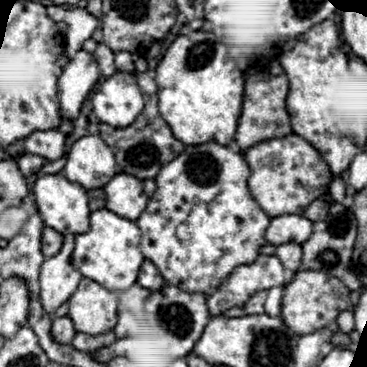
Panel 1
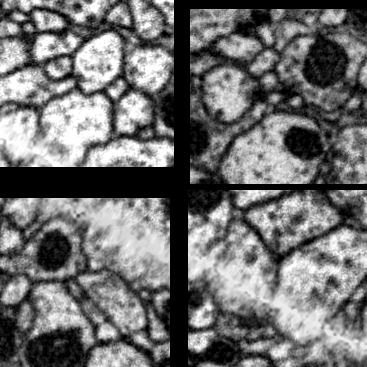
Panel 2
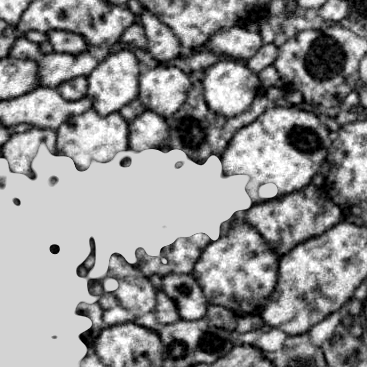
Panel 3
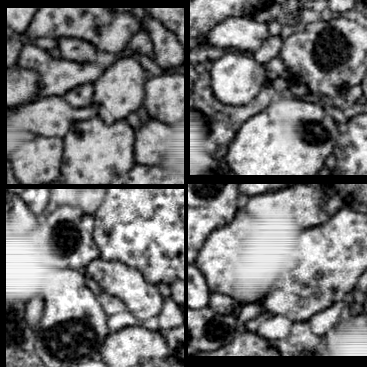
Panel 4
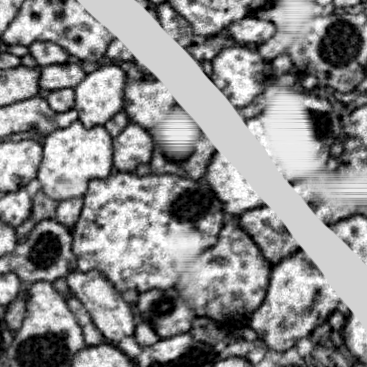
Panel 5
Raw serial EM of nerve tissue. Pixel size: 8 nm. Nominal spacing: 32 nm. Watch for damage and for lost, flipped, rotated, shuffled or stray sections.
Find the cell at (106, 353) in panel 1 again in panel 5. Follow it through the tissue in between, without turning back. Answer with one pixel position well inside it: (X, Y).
(2, 242)

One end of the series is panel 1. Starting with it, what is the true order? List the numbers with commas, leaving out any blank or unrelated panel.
1, 4, 3, 2, 5

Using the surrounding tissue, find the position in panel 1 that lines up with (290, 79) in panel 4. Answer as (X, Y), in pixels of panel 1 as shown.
(140, 52)

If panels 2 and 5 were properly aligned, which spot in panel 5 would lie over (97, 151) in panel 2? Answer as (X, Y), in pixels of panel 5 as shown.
(96, 186)

